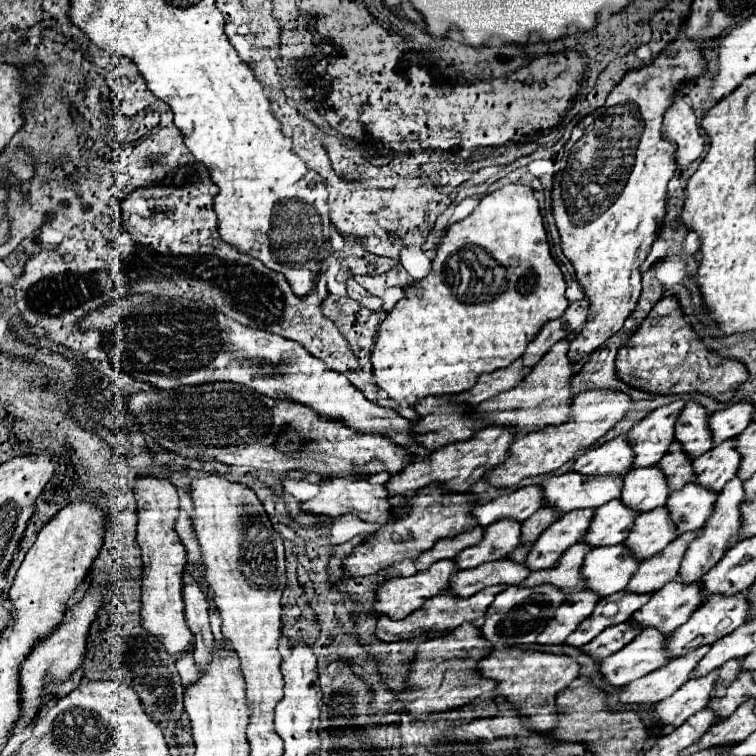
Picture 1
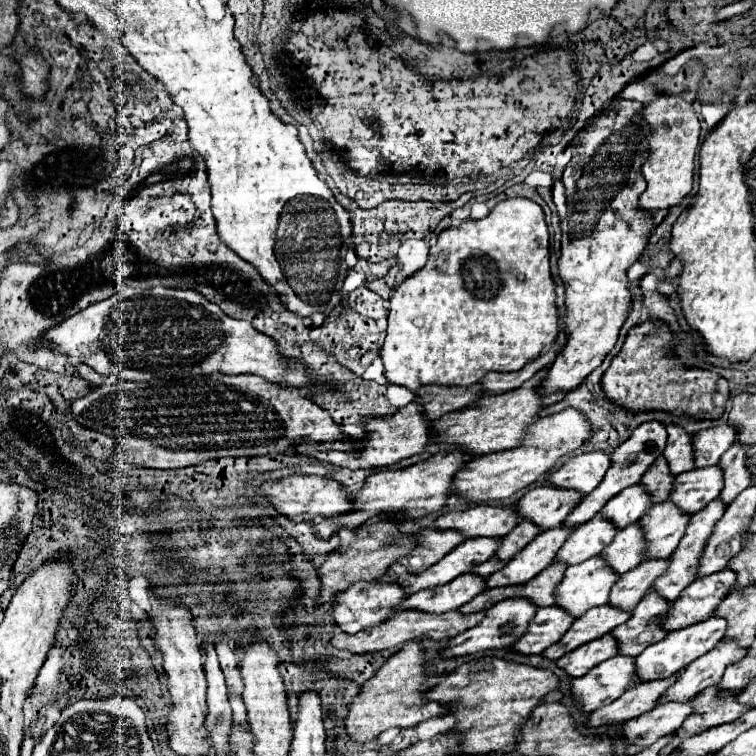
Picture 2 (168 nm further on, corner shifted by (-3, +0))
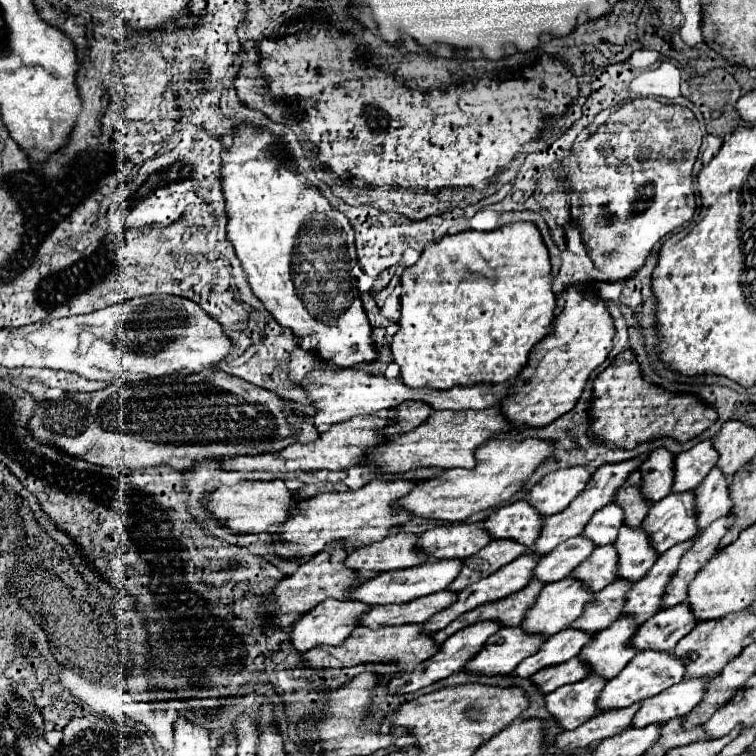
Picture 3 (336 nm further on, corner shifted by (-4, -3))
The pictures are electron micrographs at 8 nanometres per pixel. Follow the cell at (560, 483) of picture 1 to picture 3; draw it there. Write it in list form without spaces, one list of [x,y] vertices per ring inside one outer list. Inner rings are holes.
[[[526,499],[494,511],[484,527],[494,539],[514,539],[524,545],[534,545],[542,533],[544,515],[538,513]]]

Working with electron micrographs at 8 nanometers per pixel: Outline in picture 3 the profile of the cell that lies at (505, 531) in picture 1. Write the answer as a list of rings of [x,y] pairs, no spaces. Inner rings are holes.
[[[438,559],[434,563],[422,563],[418,567],[410,569],[400,569],[400,571],[386,571],[376,575],[374,579],[362,581],[352,593],[350,599],[364,601],[368,605],[388,605],[388,603],[408,603],[418,597],[426,597],[430,593],[448,589],[448,585],[458,577],[462,571],[462,559]]]

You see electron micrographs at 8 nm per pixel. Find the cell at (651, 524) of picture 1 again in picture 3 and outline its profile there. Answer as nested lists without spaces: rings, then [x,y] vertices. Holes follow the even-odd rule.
[[[616,545],[596,547],[594,553],[574,569],[572,577],[582,577],[590,589],[600,591],[618,579],[618,553]]]

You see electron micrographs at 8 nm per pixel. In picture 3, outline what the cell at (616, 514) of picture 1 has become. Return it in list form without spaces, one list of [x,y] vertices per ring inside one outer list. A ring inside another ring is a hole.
[[[572,537],[540,559],[534,569],[534,579],[540,579],[542,583],[560,581],[568,577],[582,561],[586,561],[594,549],[596,545],[588,537]]]

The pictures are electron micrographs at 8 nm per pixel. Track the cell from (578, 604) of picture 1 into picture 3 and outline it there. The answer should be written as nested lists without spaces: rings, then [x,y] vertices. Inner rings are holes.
[[[502,627],[500,633],[490,637],[484,649],[474,657],[466,669],[472,673],[484,675],[506,675],[512,673],[520,661],[534,655],[546,635],[540,633],[526,633],[522,627]]]

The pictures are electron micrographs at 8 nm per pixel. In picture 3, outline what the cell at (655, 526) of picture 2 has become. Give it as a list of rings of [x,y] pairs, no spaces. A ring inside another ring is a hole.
[[[622,525],[614,545],[618,545],[620,557],[618,577],[628,577],[630,581],[642,579],[660,557],[644,527]]]

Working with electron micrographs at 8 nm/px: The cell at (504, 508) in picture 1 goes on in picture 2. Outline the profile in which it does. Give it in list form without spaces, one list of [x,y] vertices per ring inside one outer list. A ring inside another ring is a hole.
[[[479,504],[463,512],[449,512],[439,516],[433,526],[437,530],[457,530],[465,540],[469,538],[503,538],[511,528],[519,524],[513,508]]]

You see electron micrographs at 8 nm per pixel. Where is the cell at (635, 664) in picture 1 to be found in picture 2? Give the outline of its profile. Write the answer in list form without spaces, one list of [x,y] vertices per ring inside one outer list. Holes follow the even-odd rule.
[[[613,656],[597,664],[589,674],[573,678],[569,690],[575,702],[581,706],[581,712],[589,714],[615,698],[619,698],[627,688],[635,684],[635,662],[633,658]]]

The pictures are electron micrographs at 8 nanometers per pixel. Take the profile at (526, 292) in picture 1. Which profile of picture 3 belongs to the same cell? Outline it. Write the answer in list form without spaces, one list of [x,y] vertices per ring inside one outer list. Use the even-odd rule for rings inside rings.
[[[518,221],[494,231],[470,229],[446,235],[440,243],[428,245],[418,263],[402,273],[400,329],[390,345],[394,363],[400,365],[400,379],[414,389],[514,381],[526,367],[532,347],[552,333],[554,309],[548,249],[534,223]]]

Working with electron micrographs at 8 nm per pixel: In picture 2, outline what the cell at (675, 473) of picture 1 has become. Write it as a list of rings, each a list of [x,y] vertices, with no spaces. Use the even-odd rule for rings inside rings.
[[[659,456],[651,466],[649,470],[641,476],[641,484],[645,486],[645,490],[651,494],[653,498],[653,504],[657,502],[665,502],[669,500],[669,494],[671,494],[671,488],[673,488],[673,480],[675,476],[669,472],[669,466],[665,462],[663,456]]]

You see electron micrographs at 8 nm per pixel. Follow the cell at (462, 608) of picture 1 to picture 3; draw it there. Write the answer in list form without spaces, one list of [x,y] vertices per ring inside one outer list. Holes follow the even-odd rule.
[[[408,623],[398,627],[382,627],[382,629],[370,629],[370,627],[358,627],[354,633],[338,647],[332,645],[318,645],[304,653],[304,663],[314,669],[322,667],[346,667],[346,665],[358,665],[368,661],[398,661],[400,665],[408,663],[420,663],[424,659],[430,659],[434,653],[438,653],[440,645],[432,639],[432,633],[424,633],[422,625]]]

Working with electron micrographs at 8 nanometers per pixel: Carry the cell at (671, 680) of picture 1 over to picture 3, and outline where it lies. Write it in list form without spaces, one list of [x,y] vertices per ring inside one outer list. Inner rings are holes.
[[[634,703],[626,709],[610,709],[610,711],[600,711],[592,719],[588,719],[584,725],[572,731],[564,731],[556,737],[556,745],[560,749],[574,751],[578,747],[588,747],[596,745],[606,737],[622,733],[626,727],[630,727],[636,711],[640,709],[640,703]]]

